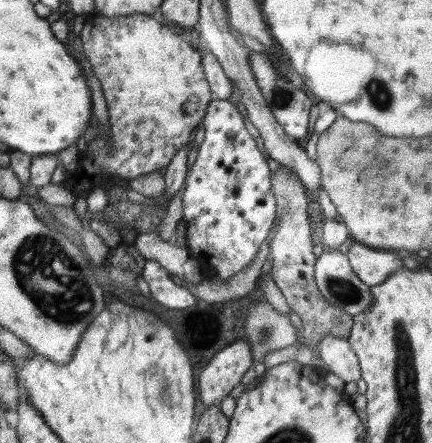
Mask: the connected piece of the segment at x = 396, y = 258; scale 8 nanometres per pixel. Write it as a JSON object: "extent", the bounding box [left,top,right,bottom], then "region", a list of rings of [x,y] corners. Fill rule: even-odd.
{"extent":[345,240,411,287],"region":[[[352,240],[345,254],[358,279],[369,287],[383,284],[391,274],[404,267],[402,258],[409,257],[411,251],[404,249],[381,250]]]}

